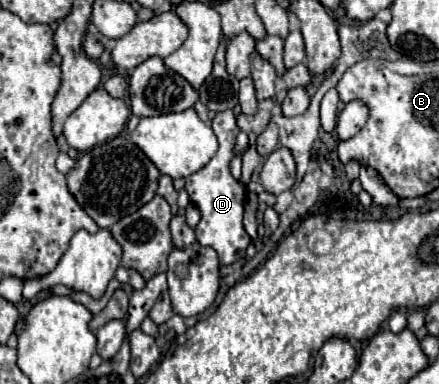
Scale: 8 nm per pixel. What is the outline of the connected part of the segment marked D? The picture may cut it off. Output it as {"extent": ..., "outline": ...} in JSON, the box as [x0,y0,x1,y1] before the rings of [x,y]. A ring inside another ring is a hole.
{"extent":[186,109,250,265],"outline":[[[226,109],[216,113],[216,117],[212,119],[212,129],[218,137],[218,151],[212,157],[212,161],[208,161],[208,165],[204,165],[200,171],[192,173],[186,179],[186,191],[190,195],[190,201],[200,209],[200,223],[196,227],[196,239],[202,245],[208,245],[212,249],[216,249],[218,257],[220,257],[220,265],[230,265],[236,259],[244,257],[244,251],[250,243],[248,233],[244,231],[242,225],[242,215],[244,215],[244,199],[246,199],[246,187],[244,183],[236,181],[230,173],[230,161],[234,157],[232,147],[236,141],[236,135],[240,133],[240,127],[236,125],[236,115]]]}

